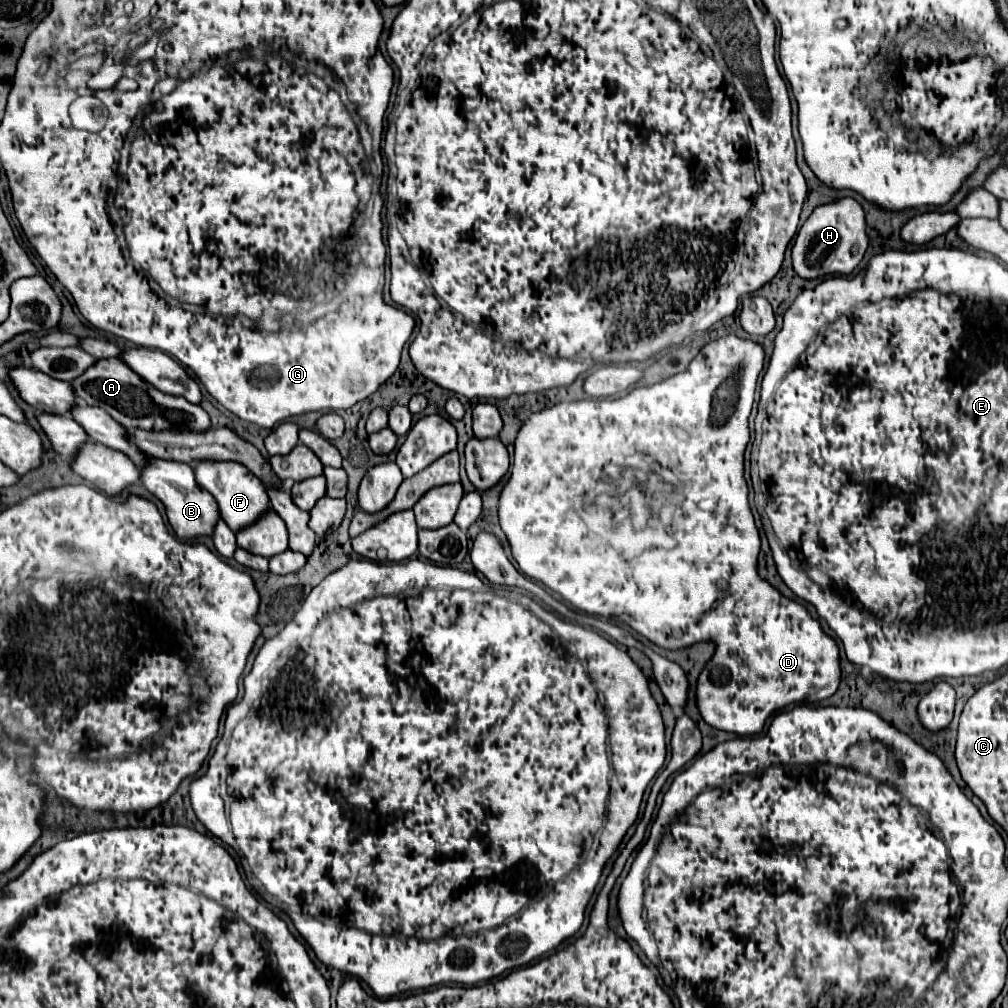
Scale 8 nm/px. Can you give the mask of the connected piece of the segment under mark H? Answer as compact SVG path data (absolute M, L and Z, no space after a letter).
M839 198L821 204L801 226L793 244L793 268L801 278L817 278L825 274L851 274L869 246L867 220L855 198Z

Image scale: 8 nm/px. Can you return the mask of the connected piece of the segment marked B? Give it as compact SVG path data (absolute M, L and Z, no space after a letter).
M149 458L149 464L145 464L139 472L141 472L143 486L165 504L169 524L179 538L191 540L197 536L211 536L213 534L213 524L219 518L217 502L213 500L213 496L207 490L203 490L195 484L193 470L189 464L161 460L161 458Z

